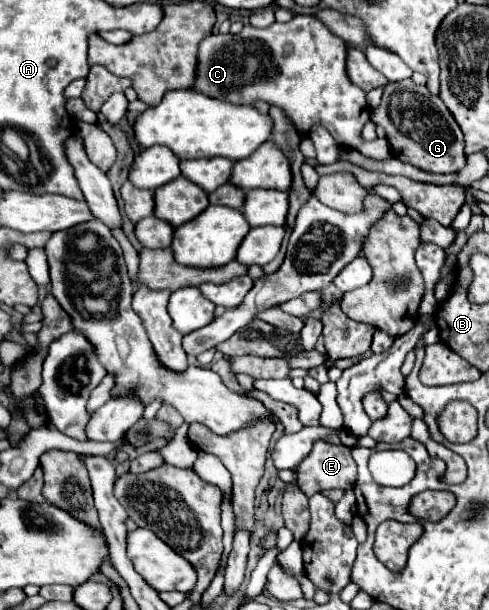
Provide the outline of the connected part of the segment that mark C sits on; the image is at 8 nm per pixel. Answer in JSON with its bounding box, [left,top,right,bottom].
[189,16,391,158]

